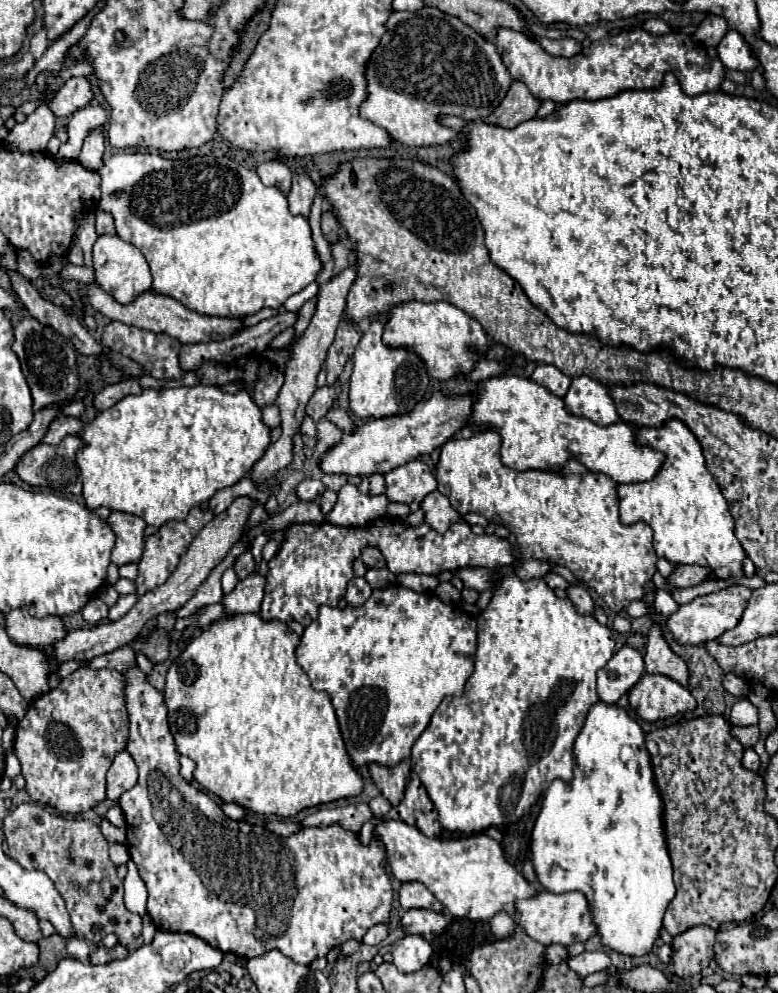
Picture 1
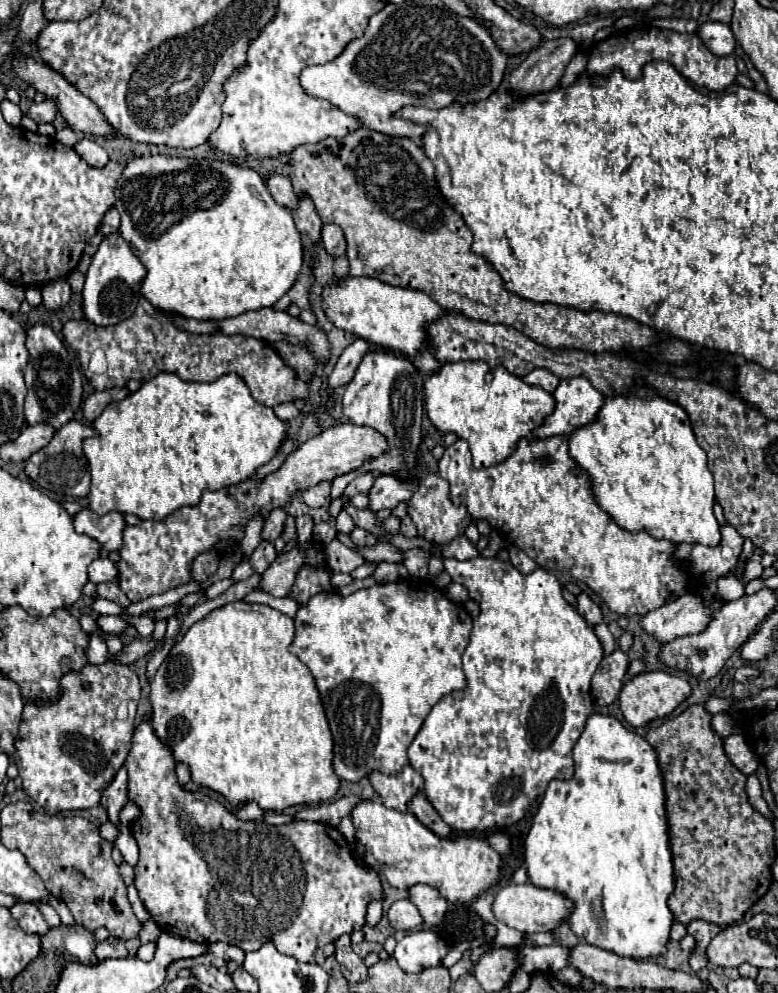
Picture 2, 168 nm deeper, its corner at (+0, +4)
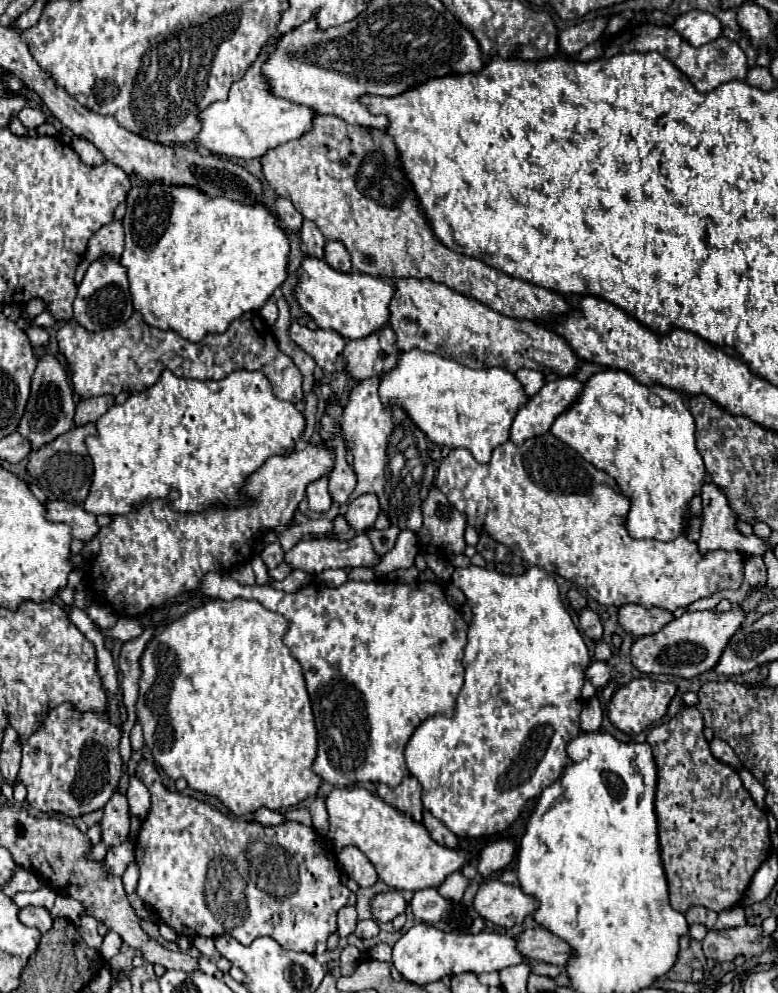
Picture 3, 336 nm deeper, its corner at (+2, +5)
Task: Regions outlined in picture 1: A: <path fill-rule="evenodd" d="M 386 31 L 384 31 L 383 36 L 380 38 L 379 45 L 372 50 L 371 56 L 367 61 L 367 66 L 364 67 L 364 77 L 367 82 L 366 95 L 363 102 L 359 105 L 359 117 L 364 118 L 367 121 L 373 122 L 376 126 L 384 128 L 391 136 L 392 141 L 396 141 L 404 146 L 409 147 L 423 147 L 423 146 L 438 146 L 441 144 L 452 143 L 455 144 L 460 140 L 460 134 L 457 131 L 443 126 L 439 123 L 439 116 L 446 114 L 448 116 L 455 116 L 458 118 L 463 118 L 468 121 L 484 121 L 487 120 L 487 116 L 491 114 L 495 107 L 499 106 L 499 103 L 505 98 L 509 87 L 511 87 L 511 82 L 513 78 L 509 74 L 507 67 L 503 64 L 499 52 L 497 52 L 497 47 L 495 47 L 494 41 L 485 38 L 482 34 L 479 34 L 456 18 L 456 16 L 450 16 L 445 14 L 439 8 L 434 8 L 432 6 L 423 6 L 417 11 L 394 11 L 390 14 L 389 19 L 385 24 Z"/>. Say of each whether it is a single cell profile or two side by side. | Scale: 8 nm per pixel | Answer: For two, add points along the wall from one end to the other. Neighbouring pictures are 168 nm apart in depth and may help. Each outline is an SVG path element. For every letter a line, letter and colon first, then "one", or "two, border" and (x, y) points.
A: one

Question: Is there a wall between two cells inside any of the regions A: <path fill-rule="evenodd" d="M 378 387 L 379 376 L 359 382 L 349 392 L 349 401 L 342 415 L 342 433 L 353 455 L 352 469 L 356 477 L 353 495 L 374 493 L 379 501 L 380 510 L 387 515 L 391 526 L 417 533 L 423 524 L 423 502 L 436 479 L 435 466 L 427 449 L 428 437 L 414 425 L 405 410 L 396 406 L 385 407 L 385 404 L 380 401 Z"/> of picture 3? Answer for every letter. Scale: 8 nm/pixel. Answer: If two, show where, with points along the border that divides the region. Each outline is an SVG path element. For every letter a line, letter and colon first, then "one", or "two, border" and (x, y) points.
A: one

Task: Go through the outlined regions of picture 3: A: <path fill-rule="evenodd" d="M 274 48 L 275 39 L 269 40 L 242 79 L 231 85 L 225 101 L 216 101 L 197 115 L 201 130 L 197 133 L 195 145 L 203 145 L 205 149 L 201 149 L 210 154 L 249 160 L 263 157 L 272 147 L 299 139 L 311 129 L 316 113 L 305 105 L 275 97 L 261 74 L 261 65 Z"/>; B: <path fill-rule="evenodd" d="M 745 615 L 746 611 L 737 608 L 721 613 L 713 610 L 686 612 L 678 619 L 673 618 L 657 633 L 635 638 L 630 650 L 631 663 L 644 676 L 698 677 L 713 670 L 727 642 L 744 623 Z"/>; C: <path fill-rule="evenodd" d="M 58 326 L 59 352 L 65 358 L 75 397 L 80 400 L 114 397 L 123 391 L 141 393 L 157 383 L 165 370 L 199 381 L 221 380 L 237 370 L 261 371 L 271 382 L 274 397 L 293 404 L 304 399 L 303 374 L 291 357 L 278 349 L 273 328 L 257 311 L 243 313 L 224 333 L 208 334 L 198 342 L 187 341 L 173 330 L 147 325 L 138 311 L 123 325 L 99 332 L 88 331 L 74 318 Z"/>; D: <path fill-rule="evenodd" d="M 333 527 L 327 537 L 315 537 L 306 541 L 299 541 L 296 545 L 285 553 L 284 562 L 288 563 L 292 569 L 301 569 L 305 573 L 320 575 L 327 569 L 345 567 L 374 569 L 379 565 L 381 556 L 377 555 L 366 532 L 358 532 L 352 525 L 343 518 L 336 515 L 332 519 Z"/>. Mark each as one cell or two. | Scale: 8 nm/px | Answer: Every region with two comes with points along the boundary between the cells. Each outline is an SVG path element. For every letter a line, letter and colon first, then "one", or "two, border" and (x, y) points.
A: one
B: one
C: one
D: two, border (358, 534), (347, 540), (327, 537)

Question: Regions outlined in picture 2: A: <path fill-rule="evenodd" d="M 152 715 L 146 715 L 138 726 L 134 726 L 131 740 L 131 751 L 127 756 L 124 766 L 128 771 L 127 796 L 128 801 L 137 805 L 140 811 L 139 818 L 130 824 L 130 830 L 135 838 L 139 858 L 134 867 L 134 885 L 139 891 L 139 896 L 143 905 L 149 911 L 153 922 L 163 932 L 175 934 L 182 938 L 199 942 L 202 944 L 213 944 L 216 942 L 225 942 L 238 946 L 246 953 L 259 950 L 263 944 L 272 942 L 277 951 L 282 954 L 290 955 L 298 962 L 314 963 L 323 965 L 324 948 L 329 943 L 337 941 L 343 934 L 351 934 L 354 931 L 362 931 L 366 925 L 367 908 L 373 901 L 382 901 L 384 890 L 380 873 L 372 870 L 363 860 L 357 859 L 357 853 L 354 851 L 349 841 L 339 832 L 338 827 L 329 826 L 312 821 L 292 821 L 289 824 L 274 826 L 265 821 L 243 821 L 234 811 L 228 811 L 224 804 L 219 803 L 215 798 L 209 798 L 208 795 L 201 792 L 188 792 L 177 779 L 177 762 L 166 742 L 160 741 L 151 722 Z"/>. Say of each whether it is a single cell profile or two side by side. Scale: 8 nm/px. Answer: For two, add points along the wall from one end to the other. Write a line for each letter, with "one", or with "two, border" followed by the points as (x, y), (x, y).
A: one

